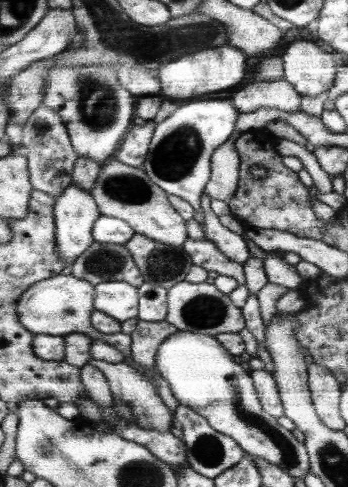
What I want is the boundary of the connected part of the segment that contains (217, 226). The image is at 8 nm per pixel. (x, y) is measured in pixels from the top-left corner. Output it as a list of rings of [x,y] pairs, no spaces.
[[[205,191],[202,194],[201,207],[204,213],[204,239],[214,243],[220,252],[224,253],[232,262],[246,263],[249,257],[247,240],[238,233],[230,231],[220,224],[218,215],[210,208],[211,198]]]

